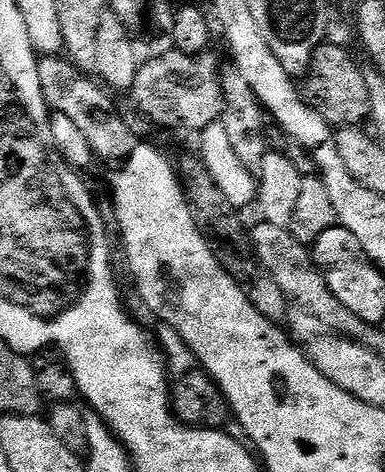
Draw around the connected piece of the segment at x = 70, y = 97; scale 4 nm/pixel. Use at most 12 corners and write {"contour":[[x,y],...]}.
{"contour":[[62,55],[38,74],[47,109],[97,160],[125,163],[134,133],[111,94]]}

